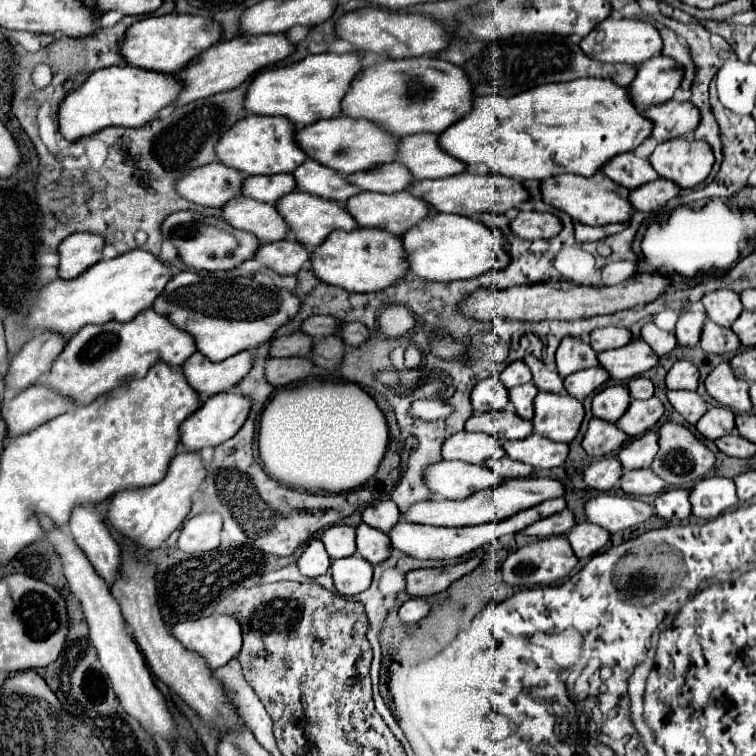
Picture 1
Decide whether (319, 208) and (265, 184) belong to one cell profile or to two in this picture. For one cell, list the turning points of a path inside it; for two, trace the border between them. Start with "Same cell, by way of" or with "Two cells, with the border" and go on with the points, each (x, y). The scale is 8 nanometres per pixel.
Two cells, with the border (275, 205), (282, 197), (284, 197), (284, 195), (288, 195), (288, 193), (292, 193), (292, 191), (297, 190)

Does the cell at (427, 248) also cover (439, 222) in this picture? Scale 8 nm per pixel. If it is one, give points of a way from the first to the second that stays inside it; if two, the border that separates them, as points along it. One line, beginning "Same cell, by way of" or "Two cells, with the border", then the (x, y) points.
Same cell, by way of (427, 234)

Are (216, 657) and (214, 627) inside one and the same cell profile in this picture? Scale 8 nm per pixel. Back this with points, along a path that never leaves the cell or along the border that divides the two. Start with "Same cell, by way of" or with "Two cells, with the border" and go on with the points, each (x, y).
Same cell, by way of (208, 641)

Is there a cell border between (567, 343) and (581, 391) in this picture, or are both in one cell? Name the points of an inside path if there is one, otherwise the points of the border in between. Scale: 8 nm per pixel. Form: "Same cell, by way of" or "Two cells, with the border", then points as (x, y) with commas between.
Two cells, with the border (564, 378), (568, 377), (568, 375), (571, 375), (572, 373), (575, 373), (576, 371), (581, 371), (582, 369), (596, 367), (596, 365), (599, 365)

